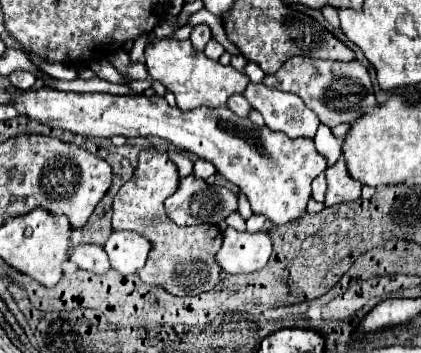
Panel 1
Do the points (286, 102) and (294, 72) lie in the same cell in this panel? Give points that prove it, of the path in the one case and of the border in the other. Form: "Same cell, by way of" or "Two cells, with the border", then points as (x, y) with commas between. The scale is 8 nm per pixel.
Two cells, with the border (263, 83), (266, 87), (272, 89), (296, 93), (316, 113), (321, 124)

